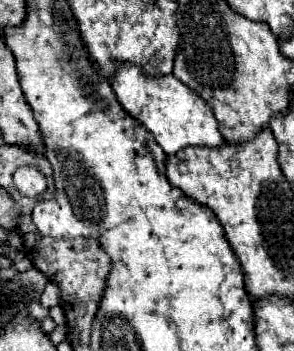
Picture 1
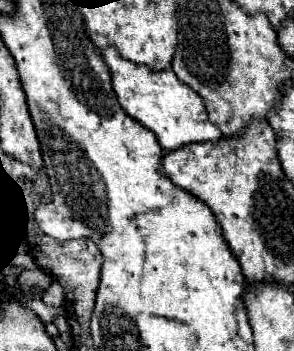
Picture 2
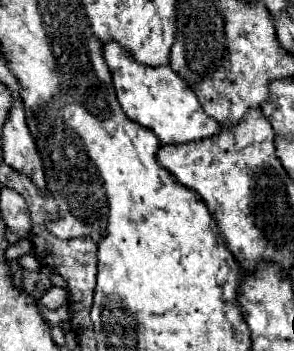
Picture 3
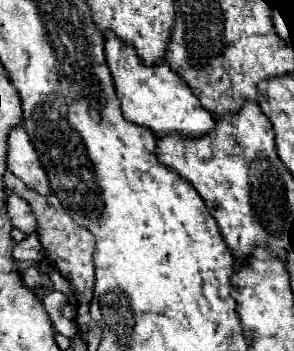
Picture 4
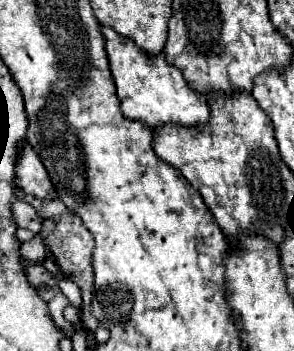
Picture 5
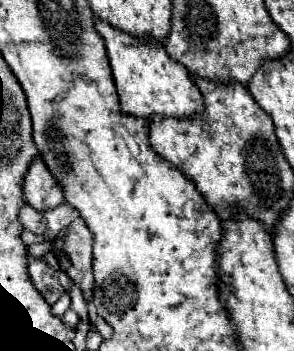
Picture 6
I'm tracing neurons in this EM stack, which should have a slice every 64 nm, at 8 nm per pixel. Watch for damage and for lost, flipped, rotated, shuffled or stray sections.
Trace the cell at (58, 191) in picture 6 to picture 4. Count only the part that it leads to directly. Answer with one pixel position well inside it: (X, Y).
(23, 161)

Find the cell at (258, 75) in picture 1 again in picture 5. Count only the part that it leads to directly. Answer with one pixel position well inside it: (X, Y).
(221, 35)

